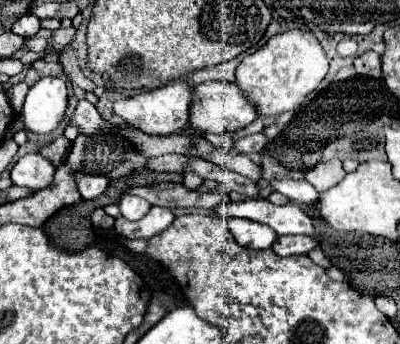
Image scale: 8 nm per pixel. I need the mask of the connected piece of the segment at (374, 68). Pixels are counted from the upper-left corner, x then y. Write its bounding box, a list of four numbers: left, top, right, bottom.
[354,51,382,79]

